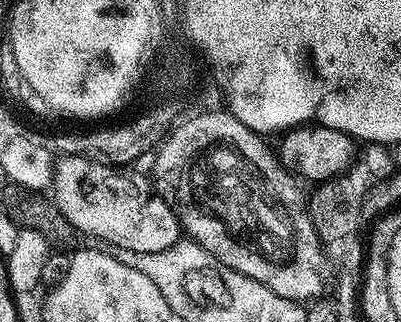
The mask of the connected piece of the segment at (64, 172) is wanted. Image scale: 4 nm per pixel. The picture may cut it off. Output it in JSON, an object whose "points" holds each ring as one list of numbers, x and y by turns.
{"points":[[94,157,90,160,72,159,62,165,57,177,57,183,52,189,52,198,60,208,63,216,74,225,79,235,95,234,114,246,119,246,122,252,164,252,164,248,175,246,180,240,180,221,174,207,157,193,151,179,146,178,138,168,119,168,105,161,100,166,94,166]]}

